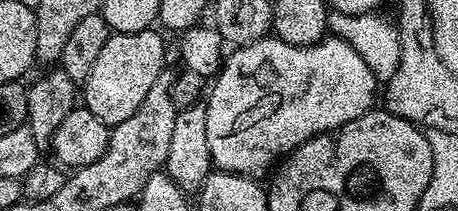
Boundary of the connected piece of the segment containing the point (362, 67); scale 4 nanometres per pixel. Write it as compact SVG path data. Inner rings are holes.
M330 35L309 48L291 46L276 38L256 40L234 47L224 57L221 70L208 89L205 104L207 146L211 146L214 169L233 172L237 176L261 178L265 171L268 173L278 161L303 142L322 136L324 132L334 132L370 111L374 107L373 99L376 96L378 99L379 81L373 75L371 66L367 66L367 62L363 62L363 58L351 50L346 40L337 36Z

